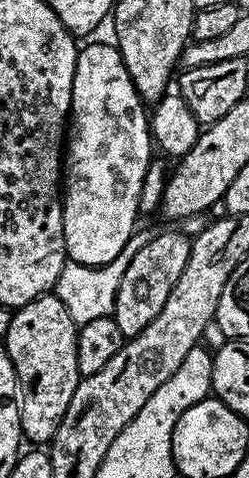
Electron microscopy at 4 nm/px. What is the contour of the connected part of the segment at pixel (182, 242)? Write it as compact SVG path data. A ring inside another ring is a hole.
M182 231L176 233L159 233L156 237L147 237L141 251L133 255L129 267L125 267L125 275L121 275L121 287L117 287L114 318L117 327L121 327L124 339L136 337L157 315L161 315L161 307L165 307L165 299L169 299L169 291L177 287L177 279L181 279L181 271L189 263L192 238Z

